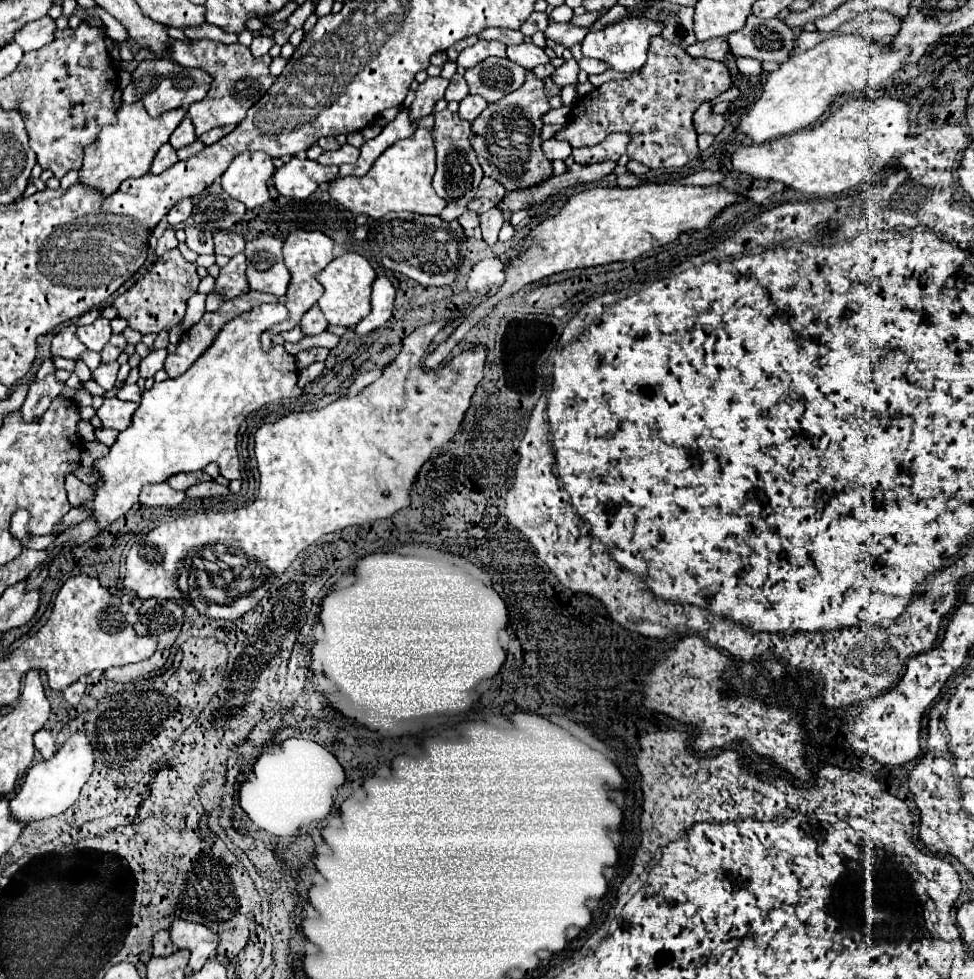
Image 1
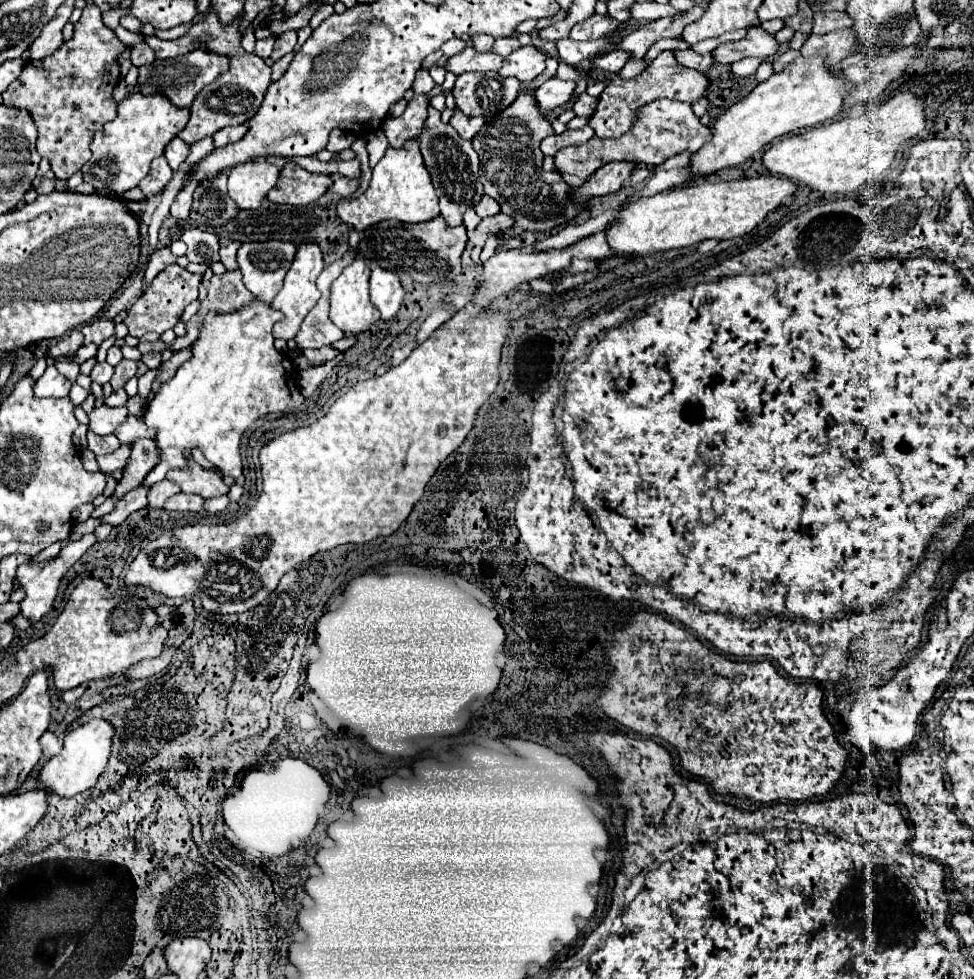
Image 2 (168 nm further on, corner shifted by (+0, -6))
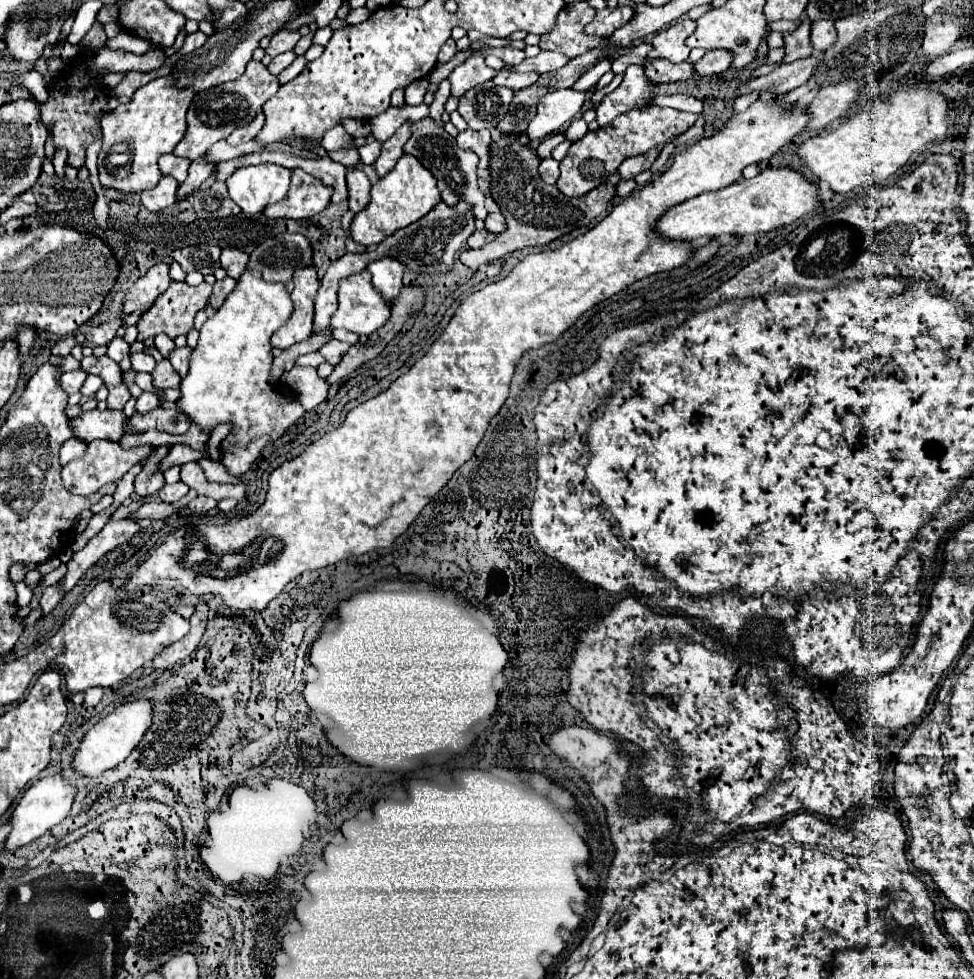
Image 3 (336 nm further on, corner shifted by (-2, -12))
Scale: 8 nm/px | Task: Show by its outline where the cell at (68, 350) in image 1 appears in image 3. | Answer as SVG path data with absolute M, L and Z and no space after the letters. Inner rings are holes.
M69 335L69 337L63 337L63 339L59 339L53 347L51 347L51 353L53 355L69 355L71 353L71 349L73 349L73 345L77 343L77 339L75 339L75 335Z

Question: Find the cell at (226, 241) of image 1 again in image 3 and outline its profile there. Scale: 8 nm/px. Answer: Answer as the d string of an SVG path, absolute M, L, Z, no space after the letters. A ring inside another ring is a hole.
M225 247L221 251L221 267L233 279L239 279L241 277L241 273L247 267L247 261L249 261L249 255L243 253L243 251L239 251L239 249L235 249L235 247Z

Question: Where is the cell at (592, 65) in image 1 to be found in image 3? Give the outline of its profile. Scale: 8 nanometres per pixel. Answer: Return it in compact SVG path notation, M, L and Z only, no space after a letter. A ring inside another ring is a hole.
M639 43L635 47L629 47L627 51L623 51L619 57L613 59L613 73L625 73L625 69L629 65L645 65L645 61L649 59L649 51L653 49L651 43Z

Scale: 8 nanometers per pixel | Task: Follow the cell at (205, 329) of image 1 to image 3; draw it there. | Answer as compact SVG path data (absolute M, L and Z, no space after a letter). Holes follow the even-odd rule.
M167 359L159 361L155 365L155 369L151 371L151 377L153 377L153 385L159 387L159 389L167 389L167 387L177 387L179 385L179 375L177 371L171 367L171 363Z

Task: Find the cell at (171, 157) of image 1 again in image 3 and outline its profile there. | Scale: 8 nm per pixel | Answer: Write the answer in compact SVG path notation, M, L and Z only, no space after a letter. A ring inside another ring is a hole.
M161 177L157 187L141 193L141 203L147 211L161 211L171 207L177 201L177 187L179 183L173 181L173 177Z

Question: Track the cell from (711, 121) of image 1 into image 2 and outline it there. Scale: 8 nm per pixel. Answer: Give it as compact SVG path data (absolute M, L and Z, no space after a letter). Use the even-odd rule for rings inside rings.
M657 99L655 103L649 103L639 113L639 123L631 127L625 135L619 139L589 139L587 143L579 147L567 147L561 149L555 155L555 167L561 173L579 175L583 179L591 177L601 165L611 161L633 161L633 163L647 163L647 165L659 165L665 159L683 153L683 151L699 151L705 143L711 141L711 127L701 125L701 121L695 117L691 105L669 101L669 99Z

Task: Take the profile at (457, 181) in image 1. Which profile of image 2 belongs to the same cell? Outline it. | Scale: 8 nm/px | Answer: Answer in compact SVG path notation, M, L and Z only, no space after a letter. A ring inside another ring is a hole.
M429 107L429 117L427 125L419 137L421 141L421 155L425 159L425 167L431 173L437 197L439 197L439 207L441 207L441 217L447 221L449 227L461 225L463 223L463 213L471 207L475 207L483 195L483 185L479 181L479 161L477 153L471 147L471 141L463 139L449 123L443 123L439 117L439 111Z

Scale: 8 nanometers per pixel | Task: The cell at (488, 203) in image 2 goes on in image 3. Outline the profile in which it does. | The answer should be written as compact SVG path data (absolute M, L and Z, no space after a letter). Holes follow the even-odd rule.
M489 213L487 219L485 219L485 229L499 235L499 233L503 233L507 229L507 221L505 221L505 217L501 213Z

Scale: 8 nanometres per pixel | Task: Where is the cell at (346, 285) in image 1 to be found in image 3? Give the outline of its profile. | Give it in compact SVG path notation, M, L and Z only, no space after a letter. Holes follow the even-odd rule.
M367 269L341 279L337 299L339 309L331 317L331 327L345 327L357 335L371 335L389 319L389 303L373 287Z

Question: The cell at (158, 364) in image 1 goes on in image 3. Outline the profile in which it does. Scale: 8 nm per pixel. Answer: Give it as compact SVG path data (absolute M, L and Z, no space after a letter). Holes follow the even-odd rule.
M145 391L145 393L137 399L137 403L135 403L135 411L141 413L141 415L145 415L145 413L157 409L157 407L159 407L159 399L157 399L153 393L147 393L147 391Z

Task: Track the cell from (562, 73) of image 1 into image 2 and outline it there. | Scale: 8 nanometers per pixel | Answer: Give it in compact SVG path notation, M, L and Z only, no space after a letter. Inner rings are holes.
M557 77L545 81L539 91L535 93L535 99L539 103L539 107L547 113L547 111L553 111L555 107L567 103L571 99L575 91L575 81L561 81Z

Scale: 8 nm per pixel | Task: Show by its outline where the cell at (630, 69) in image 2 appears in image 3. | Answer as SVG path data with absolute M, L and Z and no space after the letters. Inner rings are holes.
M653 59L649 65L645 65L645 75L655 85L675 83L675 81L687 81L689 77L693 77L693 65L687 63L687 61L673 65L669 61Z

